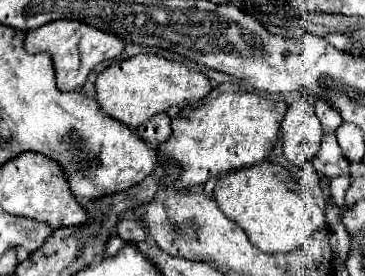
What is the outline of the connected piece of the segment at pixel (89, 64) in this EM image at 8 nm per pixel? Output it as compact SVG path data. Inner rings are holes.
M61 19L61 21L51 21L45 23L39 29L27 31L25 35L25 51L27 53L49 53L53 59L53 67L55 67L55 81L57 81L57 89L59 91L77 91L89 71L93 67L97 67L99 63L107 61L107 59L115 59L121 55L123 51L123 41L111 33L103 33L95 27L83 25L81 21L71 21L71 19Z

